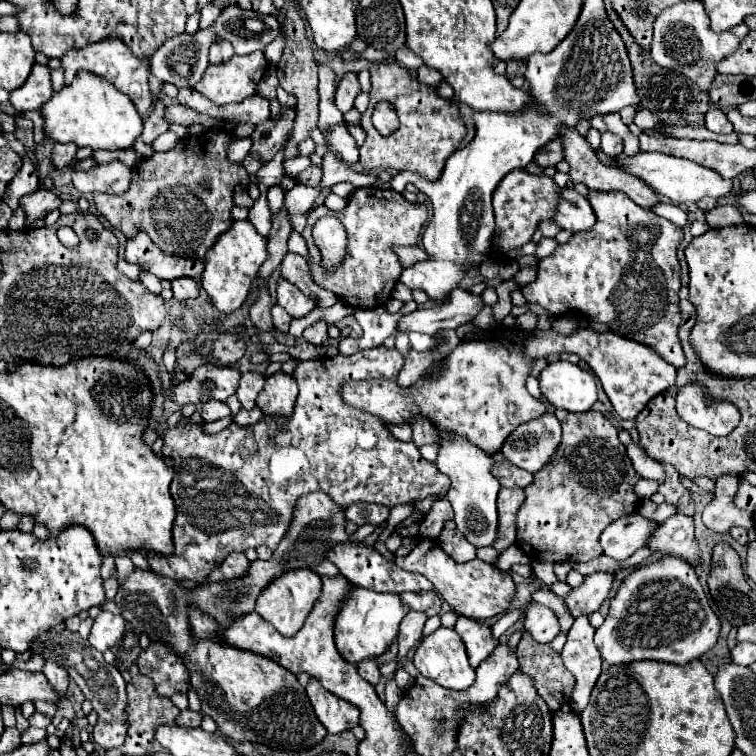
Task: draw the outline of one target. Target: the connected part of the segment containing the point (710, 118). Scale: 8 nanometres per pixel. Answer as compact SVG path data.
M711 108L705 114L705 126L713 132L719 132L719 134L731 134L733 132L733 126L729 124L729 118L719 108Z

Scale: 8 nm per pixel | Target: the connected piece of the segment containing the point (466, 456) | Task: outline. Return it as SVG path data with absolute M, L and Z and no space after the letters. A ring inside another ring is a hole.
M439 432L439 436L441 436L441 444L439 444L437 468L451 478L451 488L447 492L447 500L451 502L451 506L455 510L453 520L457 524L457 530L463 532L463 536L475 548L493 546L497 542L497 528L499 528L497 492L501 488L499 482L491 476L493 458L457 434Z

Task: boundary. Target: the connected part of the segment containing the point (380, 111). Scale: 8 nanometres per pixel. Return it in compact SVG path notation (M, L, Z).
M379 102L375 106L375 112L373 112L373 120L375 120L375 130L383 136L387 134L393 134L397 130L397 116L395 116L395 110L391 104L387 102Z

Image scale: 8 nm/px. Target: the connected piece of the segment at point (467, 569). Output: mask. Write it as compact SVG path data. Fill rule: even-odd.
M419 538L415 548L407 556L395 558L395 564L407 572L417 572L429 578L435 590L453 608L453 612L461 616L469 616L473 620L485 620L503 614L509 608L515 594L515 584L507 572L501 572L479 558L467 564L457 564L449 554L443 552L439 542L431 538Z

